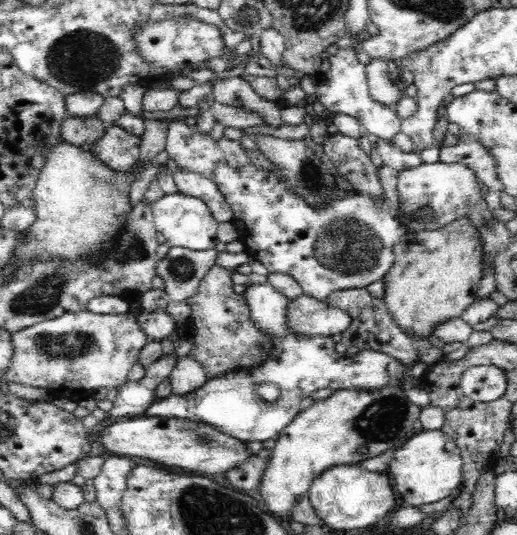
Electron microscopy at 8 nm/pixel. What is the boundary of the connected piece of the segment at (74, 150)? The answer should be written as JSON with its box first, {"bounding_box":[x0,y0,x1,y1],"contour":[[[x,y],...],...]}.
{"bounding_box":[17,141,135,260],"contour":[[[60,141],[58,145],[48,148],[46,160],[38,174],[33,190],[33,207],[35,208],[35,221],[25,229],[24,239],[17,244],[17,256],[27,260],[46,260],[50,256],[64,256],[67,260],[78,256],[99,256],[114,246],[114,238],[122,228],[126,228],[126,216],[132,210],[130,203],[130,186],[135,181],[134,169],[122,173],[102,163],[87,147],[78,147]]]}

